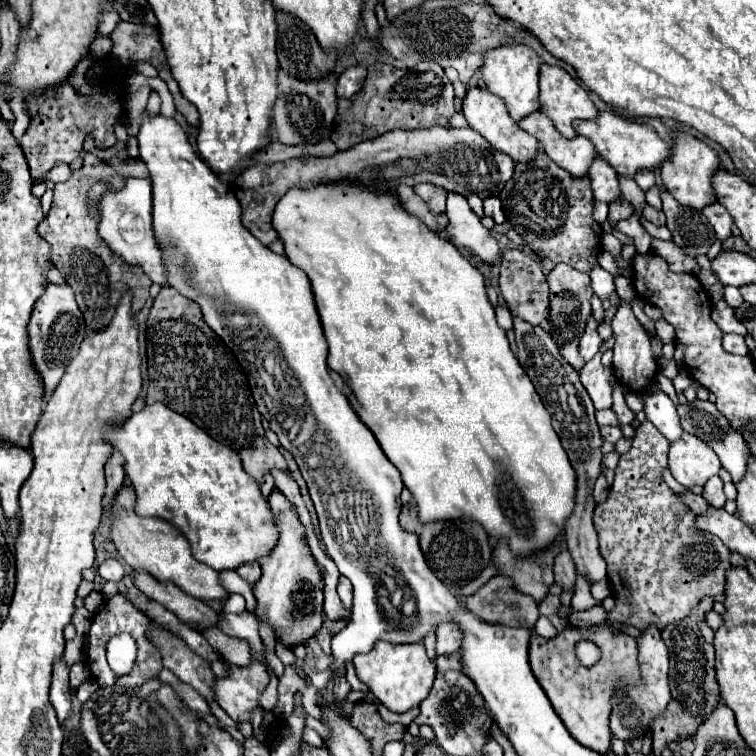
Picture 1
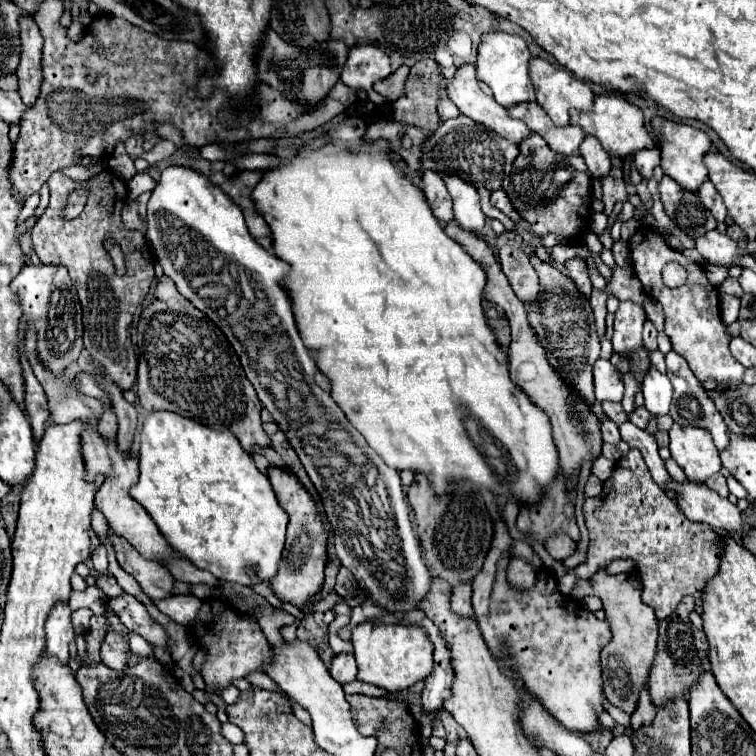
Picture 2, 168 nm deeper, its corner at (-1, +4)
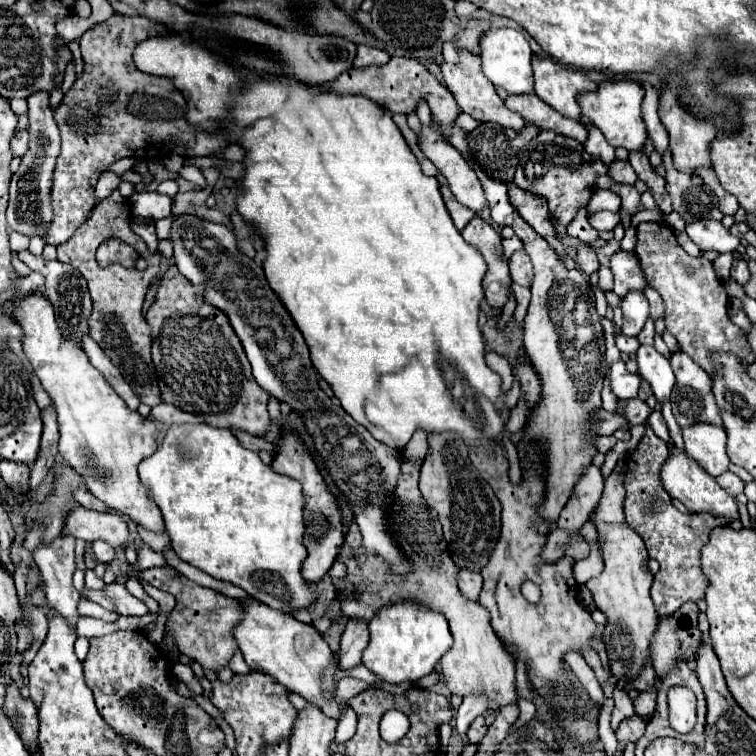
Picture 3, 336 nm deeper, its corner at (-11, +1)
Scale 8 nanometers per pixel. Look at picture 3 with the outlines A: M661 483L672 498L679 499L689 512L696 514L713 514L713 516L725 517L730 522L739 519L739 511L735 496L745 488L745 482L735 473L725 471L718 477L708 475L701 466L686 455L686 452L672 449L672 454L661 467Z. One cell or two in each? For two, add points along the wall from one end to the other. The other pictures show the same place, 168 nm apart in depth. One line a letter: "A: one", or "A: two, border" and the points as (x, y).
A: two, border (716, 478), (716, 482), (734, 498)

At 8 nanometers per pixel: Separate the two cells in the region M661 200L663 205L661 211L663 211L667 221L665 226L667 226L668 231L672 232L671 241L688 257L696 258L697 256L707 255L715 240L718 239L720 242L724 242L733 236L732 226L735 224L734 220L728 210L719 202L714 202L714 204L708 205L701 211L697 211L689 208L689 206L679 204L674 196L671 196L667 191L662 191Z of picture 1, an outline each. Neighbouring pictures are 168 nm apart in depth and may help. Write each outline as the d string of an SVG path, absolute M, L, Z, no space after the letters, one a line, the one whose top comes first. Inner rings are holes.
M667 191L661 193L662 209L672 242L688 257L696 258L708 254L716 239L712 225L702 211L679 204Z
M714 202L714 204L708 205L708 207L701 210L708 223L712 225L714 233L716 233L716 239L720 242L728 240L732 235L732 226L734 226L734 220L731 214L720 204Z

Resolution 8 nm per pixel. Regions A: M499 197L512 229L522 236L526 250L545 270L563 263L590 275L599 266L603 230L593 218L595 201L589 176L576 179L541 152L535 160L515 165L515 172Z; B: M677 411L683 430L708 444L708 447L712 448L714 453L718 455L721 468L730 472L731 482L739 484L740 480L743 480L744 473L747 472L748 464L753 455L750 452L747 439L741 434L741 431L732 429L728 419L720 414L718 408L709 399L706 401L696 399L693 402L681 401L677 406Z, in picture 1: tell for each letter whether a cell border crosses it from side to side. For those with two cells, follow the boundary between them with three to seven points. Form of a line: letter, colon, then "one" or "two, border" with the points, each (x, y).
A: one
B: one

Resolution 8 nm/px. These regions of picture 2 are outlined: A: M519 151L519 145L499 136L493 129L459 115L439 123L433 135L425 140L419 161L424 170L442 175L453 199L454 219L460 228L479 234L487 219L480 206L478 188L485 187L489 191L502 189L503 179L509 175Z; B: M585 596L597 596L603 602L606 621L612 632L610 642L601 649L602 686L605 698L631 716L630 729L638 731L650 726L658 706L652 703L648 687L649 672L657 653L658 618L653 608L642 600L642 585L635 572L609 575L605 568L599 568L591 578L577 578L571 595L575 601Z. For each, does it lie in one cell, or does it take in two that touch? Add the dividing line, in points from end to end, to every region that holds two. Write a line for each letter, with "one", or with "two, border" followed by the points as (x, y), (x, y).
A: two, border (442, 175), (445, 173), (458, 175), (477, 189)
B: two, border (645, 686), (639, 691), (636, 706), (630, 715)

